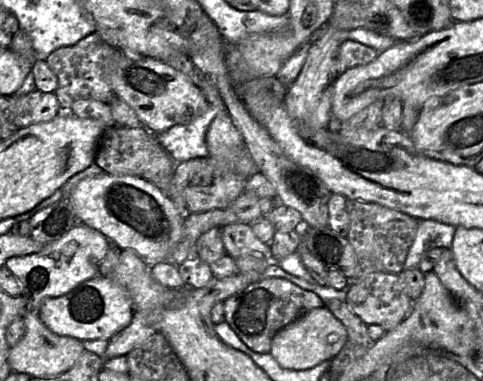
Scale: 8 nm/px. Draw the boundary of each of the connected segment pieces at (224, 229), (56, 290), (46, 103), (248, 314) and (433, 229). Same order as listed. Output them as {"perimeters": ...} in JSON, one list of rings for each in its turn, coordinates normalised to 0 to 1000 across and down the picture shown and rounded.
{"perimeters":[[[[487,585],[455,596],[460,633],[470,669],[482,680],[520,656],[542,661],[555,682],[563,682],[559,638],[540,633],[524,609],[522,588]]],[[[164,585],[126,625],[95,638],[83,661],[23,675],[8,698],[46,745],[46,777],[56,787],[60,814],[79,819],[93,785],[130,777],[166,743],[203,724],[207,690],[222,667],[228,638],[205,604]]],[[[72,234],[35,255],[27,323],[39,336],[101,318],[124,297],[124,273],[112,241]]],[[[549,730],[522,743],[464,787],[466,840],[520,919],[557,927],[567,879],[621,829],[652,808],[671,806],[669,787],[586,730]]],[[[872,575],[836,688],[836,706],[865,703],[876,669],[899,651],[934,656],[942,596],[903,577]]]]}

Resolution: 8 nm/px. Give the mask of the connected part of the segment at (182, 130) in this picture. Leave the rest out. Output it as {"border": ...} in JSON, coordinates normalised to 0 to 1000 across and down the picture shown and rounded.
{"border":[[[445,241],[445,281],[433,265],[431,273],[431,289],[395,320],[360,328],[333,349],[317,349],[362,425],[431,409],[424,370],[429,341],[449,297],[468,286],[453,241]]]}

